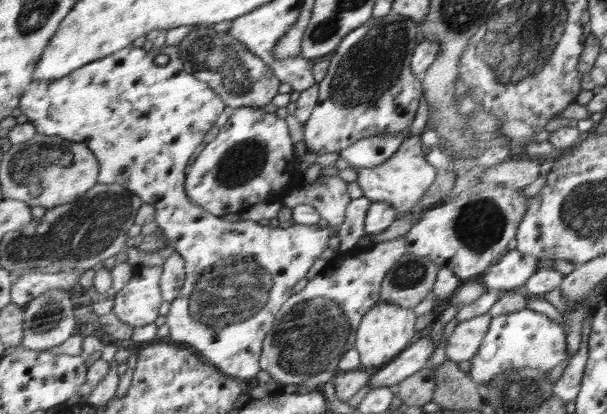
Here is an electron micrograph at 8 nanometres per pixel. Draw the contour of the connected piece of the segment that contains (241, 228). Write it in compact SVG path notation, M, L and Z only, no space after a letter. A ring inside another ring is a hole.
M167 43L151 50L128 46L75 70L68 77L51 82L33 82L25 92L20 109L36 125L38 133L88 144L102 165L99 183L122 184L141 195L143 202L155 206L155 222L163 229L171 246L185 258L185 286L167 314L169 338L197 349L207 362L224 374L250 381L261 370L262 344L276 314L293 294L293 286L305 278L307 270L327 250L331 234L329 228L294 222L289 228L272 228L251 220L225 221L188 198L185 166L189 156L195 154L197 146L214 128L223 108L228 107L208 83L188 73L179 51L179 45L169 46ZM159 54L170 56L166 65L157 64Z

